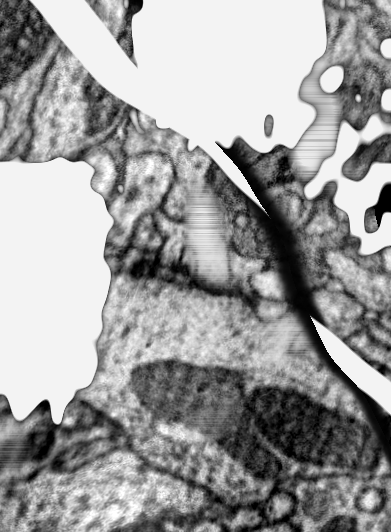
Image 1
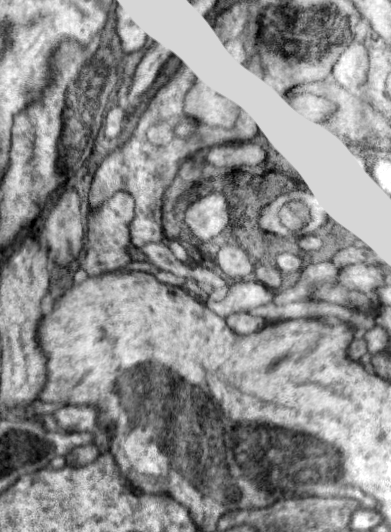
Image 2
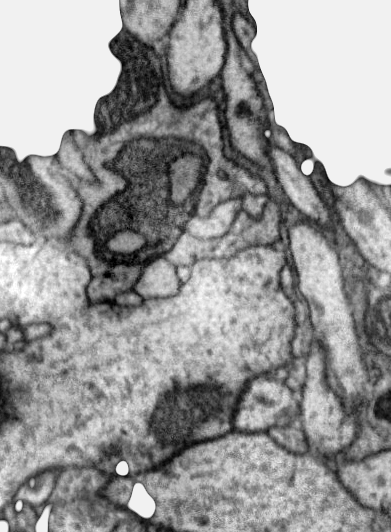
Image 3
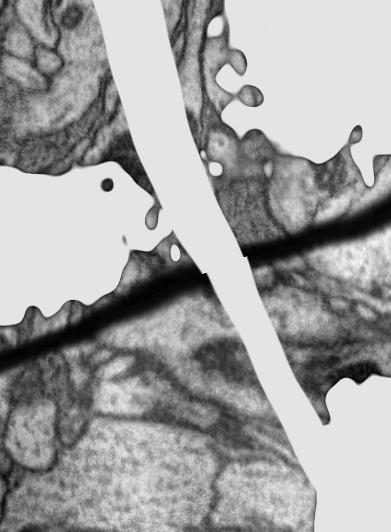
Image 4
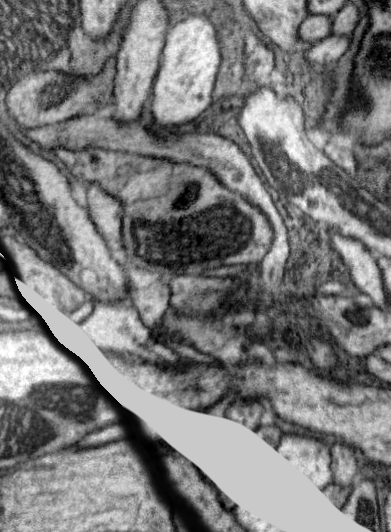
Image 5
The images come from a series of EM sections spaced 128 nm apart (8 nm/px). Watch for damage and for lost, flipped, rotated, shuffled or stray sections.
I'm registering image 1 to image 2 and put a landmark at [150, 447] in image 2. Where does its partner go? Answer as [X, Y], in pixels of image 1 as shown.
[178, 427]

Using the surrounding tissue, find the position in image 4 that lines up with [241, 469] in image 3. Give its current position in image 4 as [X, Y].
[106, 460]

